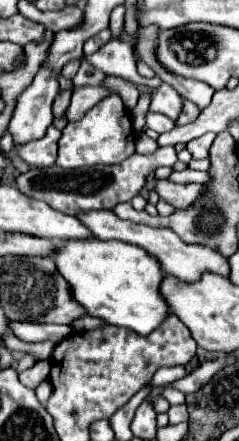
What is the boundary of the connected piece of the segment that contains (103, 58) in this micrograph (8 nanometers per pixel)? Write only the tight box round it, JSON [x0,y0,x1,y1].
[86,40,162,89]

